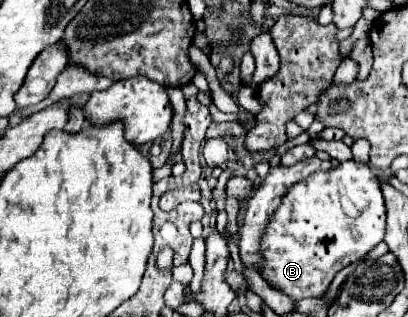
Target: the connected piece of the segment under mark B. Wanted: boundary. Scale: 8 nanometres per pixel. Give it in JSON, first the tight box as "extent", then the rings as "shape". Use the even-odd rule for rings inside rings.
{"extent":[260,161,384,301],"shape":[[[358,161],[338,163],[288,189],[260,239],[260,275],[294,301],[320,297],[340,269],[366,257],[384,239],[384,231],[384,197],[372,169]]]}

